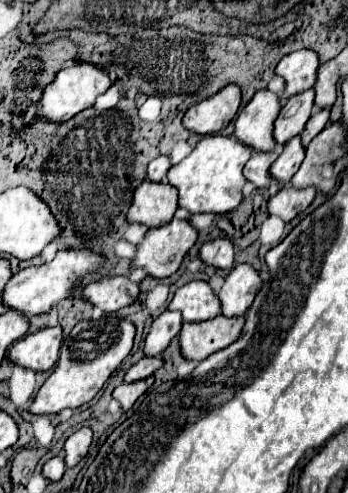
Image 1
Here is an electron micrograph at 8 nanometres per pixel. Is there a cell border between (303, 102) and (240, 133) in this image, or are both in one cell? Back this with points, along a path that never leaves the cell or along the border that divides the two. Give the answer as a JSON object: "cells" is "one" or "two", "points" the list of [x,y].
{"cells":"two","points":[[279,148],[277,146],[276,139],[274,139],[274,123],[276,122],[278,115],[280,114],[282,105]]}

